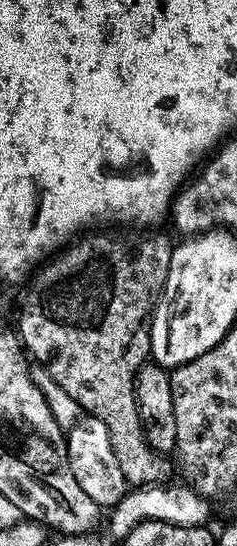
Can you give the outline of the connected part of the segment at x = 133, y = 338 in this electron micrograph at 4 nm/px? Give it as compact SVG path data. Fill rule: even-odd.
M160 237L156 245L148 245L138 252L132 281L120 285L120 293L108 301L108 309L104 309L104 317L100 317L96 329L84 329L84 333L76 329L76 333L72 333L72 329L60 329L60 325L52 325L52 321L44 321L44 317L27 315L18 326L23 348L40 360L37 362L48 370L54 383L58 383L88 417L97 417L104 424L118 467L122 467L122 475L132 487L164 487L172 477L171 467L164 462L167 460L148 445L140 411L136 408L136 372L152 352L150 318L164 291L172 250L167 239Z

